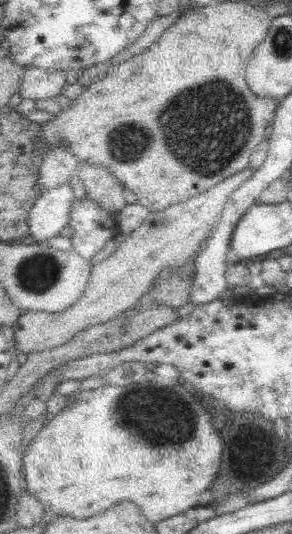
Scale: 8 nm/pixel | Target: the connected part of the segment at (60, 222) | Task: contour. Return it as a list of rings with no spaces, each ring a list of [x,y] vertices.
[[[70,183],[40,193],[32,205],[28,215],[29,235],[34,243],[46,243],[50,238],[59,235],[60,230],[69,226],[71,204],[74,200],[74,191]]]

